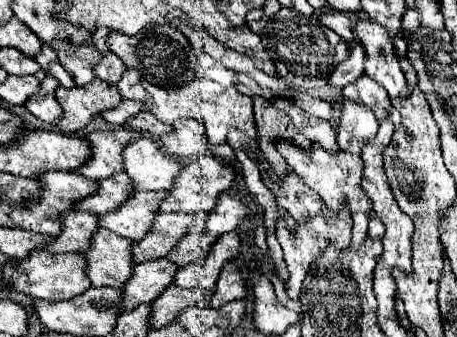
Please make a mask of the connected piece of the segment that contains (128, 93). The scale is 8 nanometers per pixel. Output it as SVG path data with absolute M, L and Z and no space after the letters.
M126 69L122 73L122 79L118 81L118 89L124 99L148 101L148 95L146 91L142 91L142 85L140 85L140 73L136 69Z

